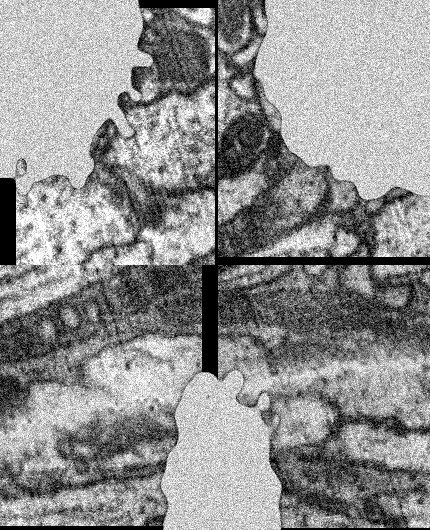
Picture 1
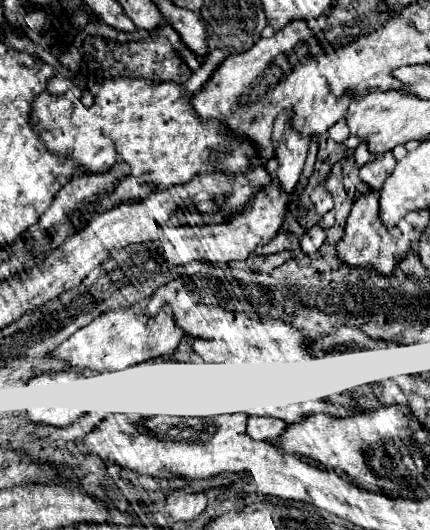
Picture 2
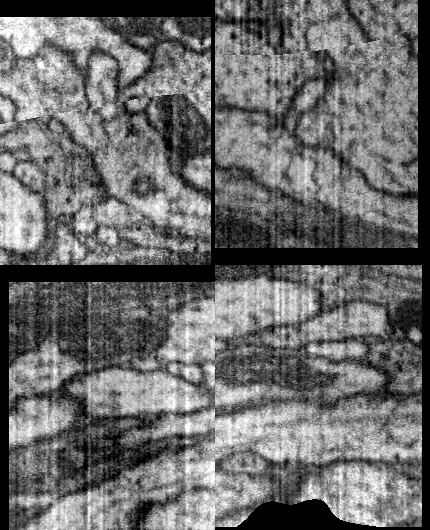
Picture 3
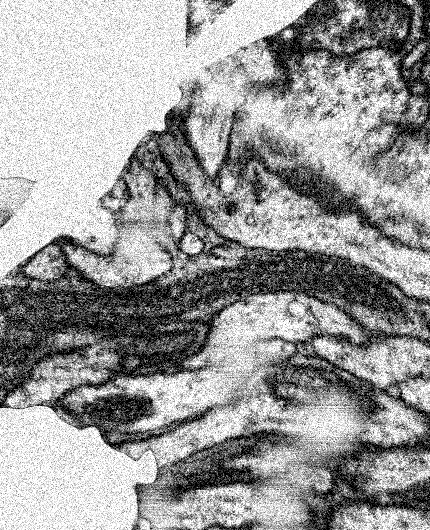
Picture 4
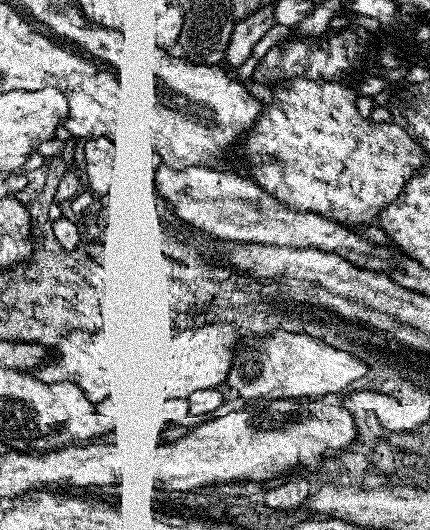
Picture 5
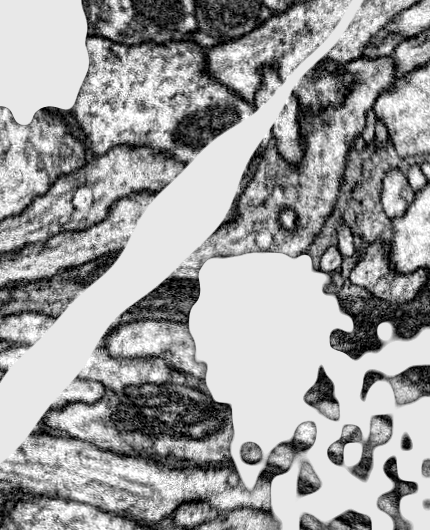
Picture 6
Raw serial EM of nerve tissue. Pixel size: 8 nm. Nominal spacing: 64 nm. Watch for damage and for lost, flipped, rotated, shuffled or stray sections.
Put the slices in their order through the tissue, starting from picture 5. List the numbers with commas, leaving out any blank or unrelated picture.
5, 2, 4, 6, 3, 1

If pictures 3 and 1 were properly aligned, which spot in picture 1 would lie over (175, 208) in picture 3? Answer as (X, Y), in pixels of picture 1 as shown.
(251, 234)

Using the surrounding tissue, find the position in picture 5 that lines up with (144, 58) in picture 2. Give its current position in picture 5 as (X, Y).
(296, 54)

